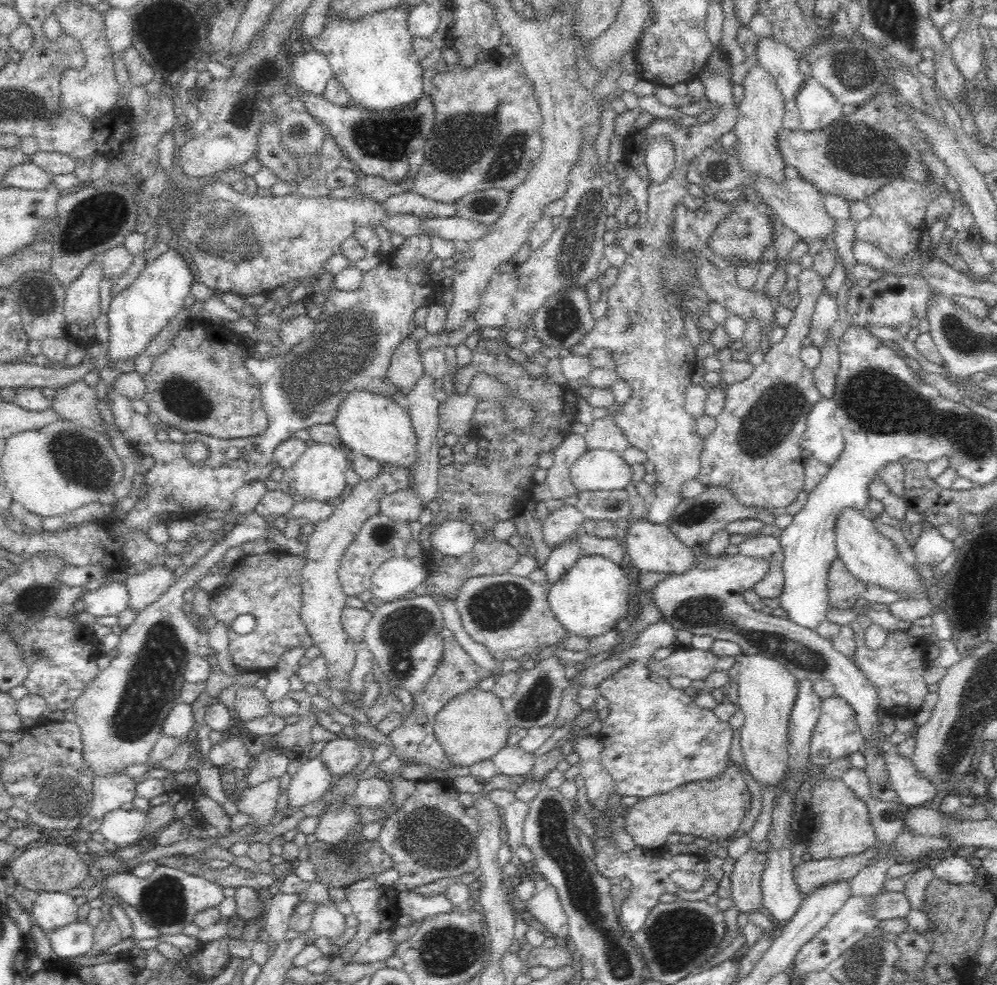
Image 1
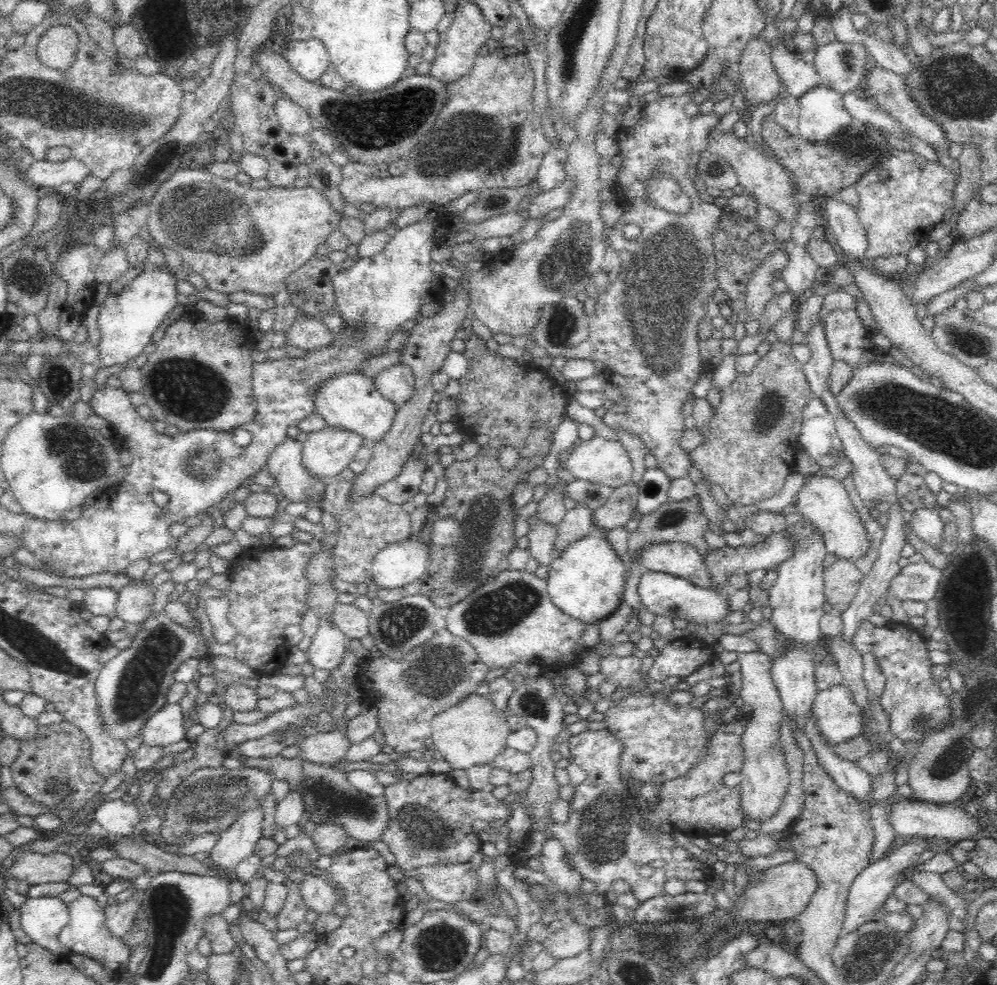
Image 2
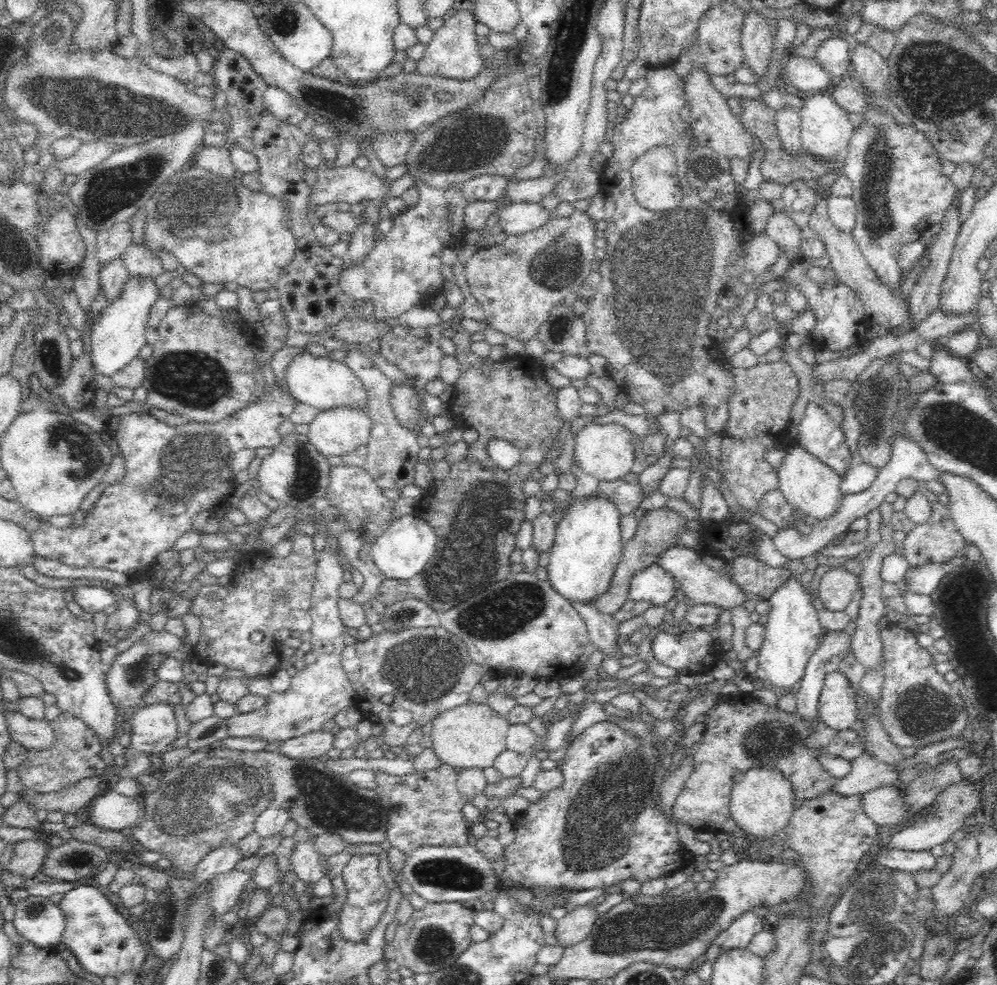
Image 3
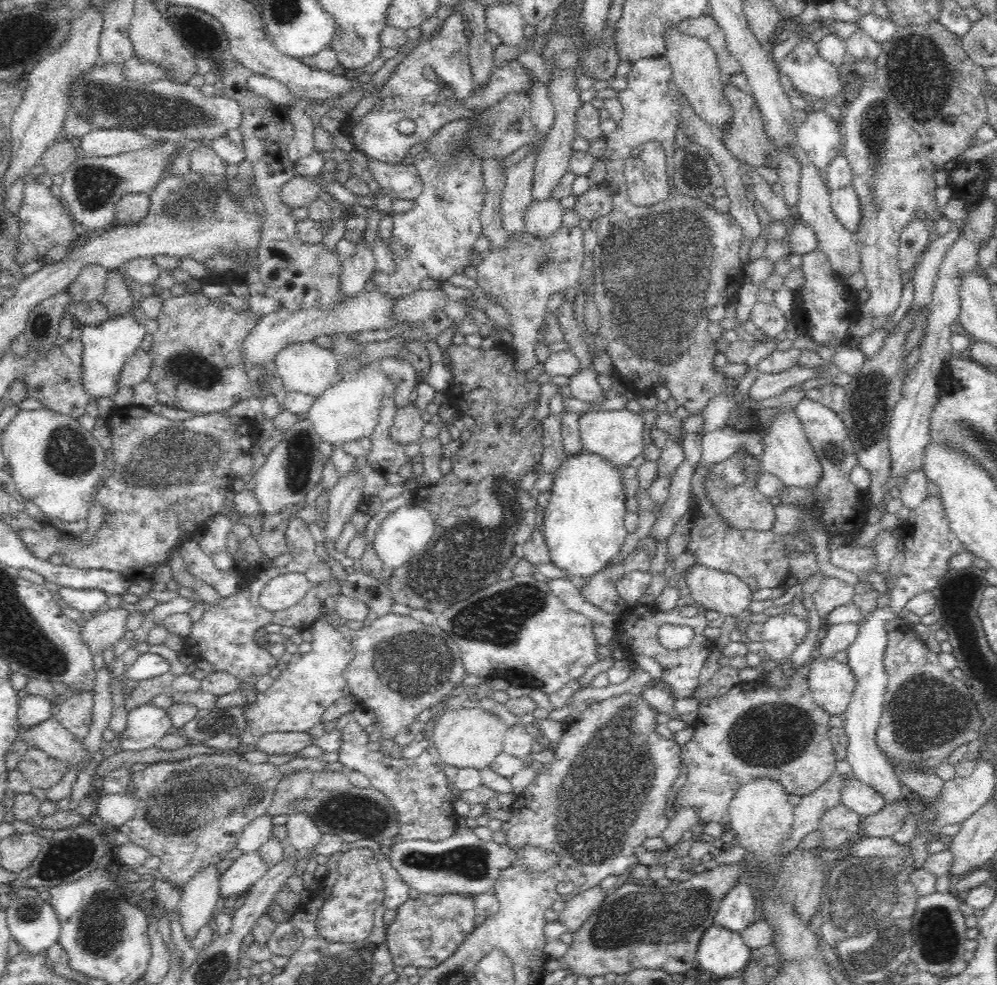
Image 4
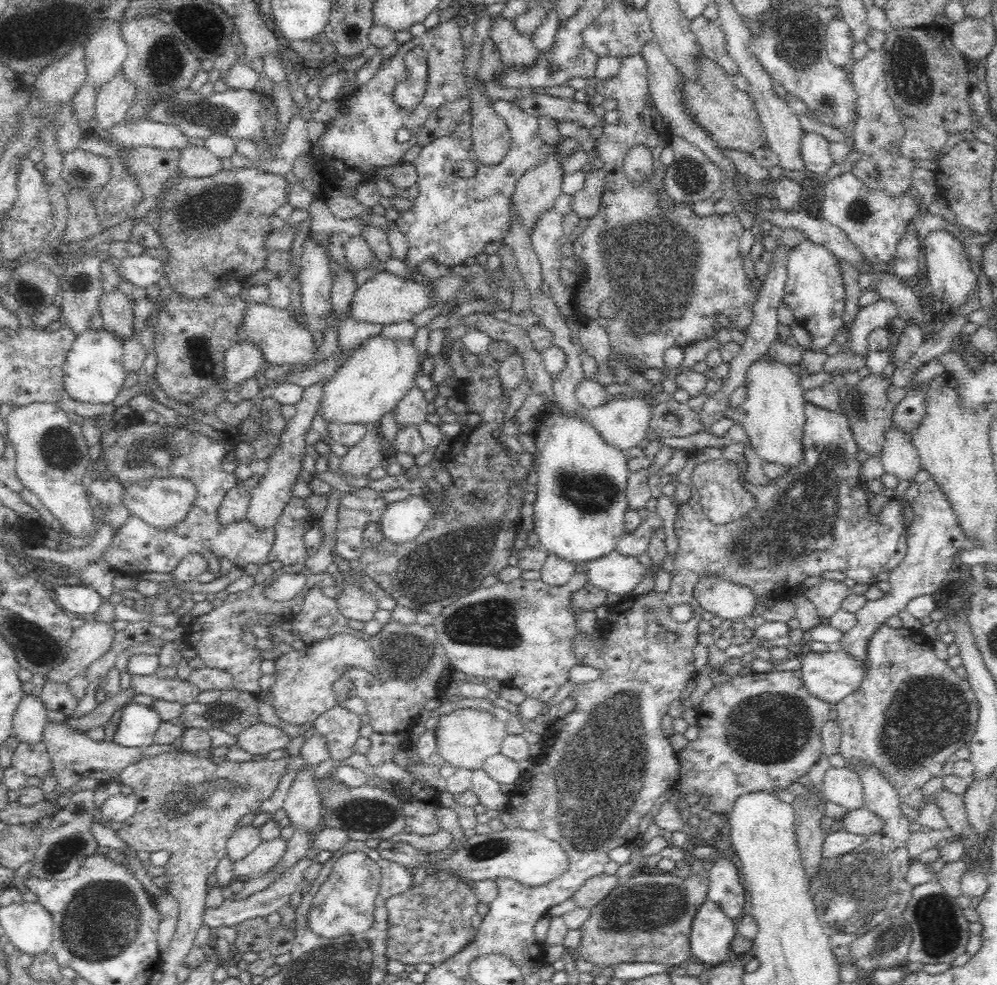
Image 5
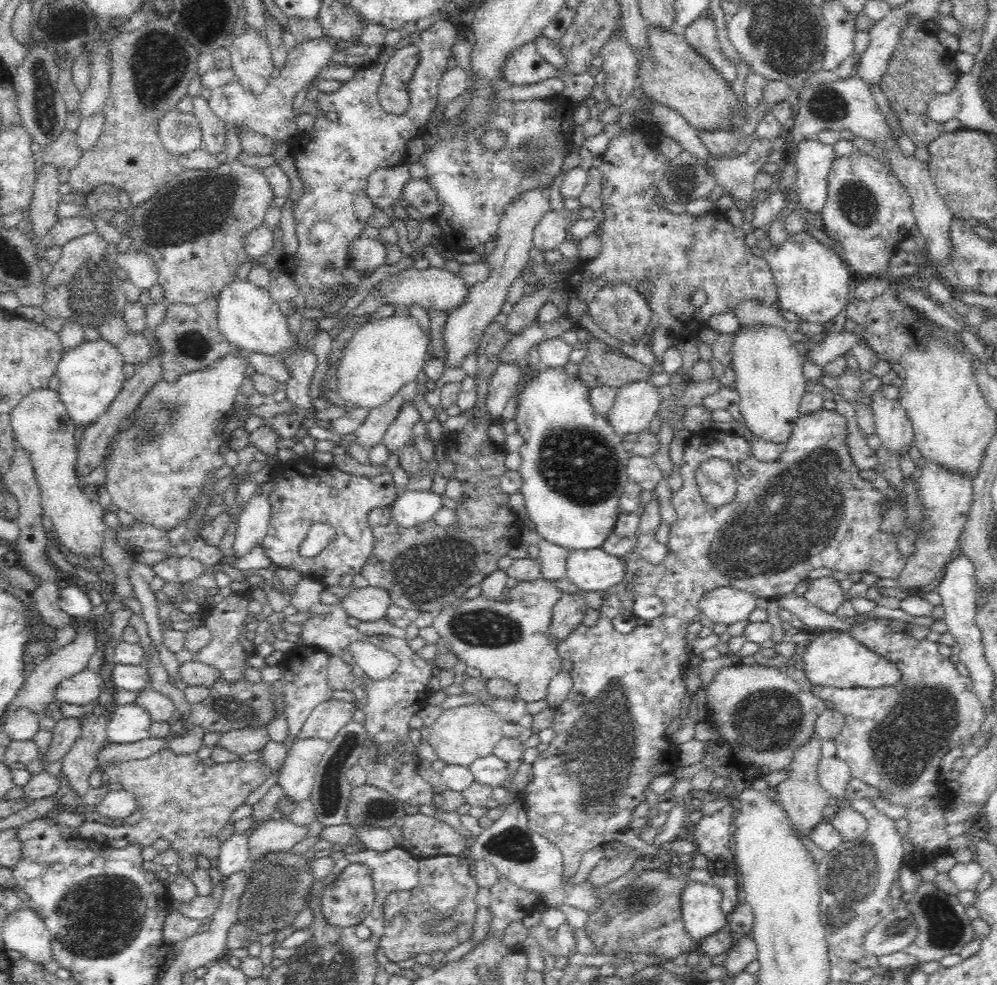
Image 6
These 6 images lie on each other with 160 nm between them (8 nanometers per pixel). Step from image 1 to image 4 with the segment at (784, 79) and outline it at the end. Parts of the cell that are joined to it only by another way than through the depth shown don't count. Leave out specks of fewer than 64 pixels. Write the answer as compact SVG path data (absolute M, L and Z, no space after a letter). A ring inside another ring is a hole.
M809 34L784 60L783 70L800 93L815 95L831 103L831 98L843 94L845 84L840 80L837 68L819 56Z

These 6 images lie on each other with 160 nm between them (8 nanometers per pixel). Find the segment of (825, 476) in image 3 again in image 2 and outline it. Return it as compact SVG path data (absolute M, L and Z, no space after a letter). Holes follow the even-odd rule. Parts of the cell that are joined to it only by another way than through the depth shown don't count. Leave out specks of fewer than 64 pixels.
M811 476L794 498L797 500L798 514L812 520L818 527L830 555L854 564L869 554L872 538L867 534L868 528L862 523L842 482L830 477Z

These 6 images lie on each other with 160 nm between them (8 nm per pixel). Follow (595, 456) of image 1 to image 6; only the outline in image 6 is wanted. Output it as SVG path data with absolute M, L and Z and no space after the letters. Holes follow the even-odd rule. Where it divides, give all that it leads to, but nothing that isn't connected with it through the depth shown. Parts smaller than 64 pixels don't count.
M649 381L629 382L618 389L612 408L604 416L622 439L628 434L648 430L652 419L657 416L660 402L657 388Z

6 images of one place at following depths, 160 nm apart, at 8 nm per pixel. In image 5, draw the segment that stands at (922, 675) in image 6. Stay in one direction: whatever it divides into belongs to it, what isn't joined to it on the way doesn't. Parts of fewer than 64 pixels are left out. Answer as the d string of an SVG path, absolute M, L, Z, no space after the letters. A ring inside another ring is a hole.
M882 626L871 638L868 647L870 672L865 675L858 692L836 705L837 723L841 728L839 753L854 769L854 762L869 762L897 788L901 802L922 810L922 786L932 778L943 776L944 762L954 757L954 752L968 746L977 731L979 702L966 678L960 678L945 660L934 654L933 642L922 632Z

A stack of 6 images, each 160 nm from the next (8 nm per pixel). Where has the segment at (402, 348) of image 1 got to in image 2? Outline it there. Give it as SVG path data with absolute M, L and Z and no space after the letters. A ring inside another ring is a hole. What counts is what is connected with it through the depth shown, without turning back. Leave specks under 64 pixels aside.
M404 363L391 365L375 376L375 385L382 396L392 400L396 408L402 405L415 389L415 376L412 369Z

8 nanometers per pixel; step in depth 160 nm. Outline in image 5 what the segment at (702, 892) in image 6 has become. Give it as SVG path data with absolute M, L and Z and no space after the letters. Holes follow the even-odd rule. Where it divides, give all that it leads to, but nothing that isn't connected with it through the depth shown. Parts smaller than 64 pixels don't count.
M708 899L698 910L696 918L693 920L690 944L691 954L694 961L704 963L708 968L713 968L719 964L728 962L730 958L734 960L731 951L731 944L737 935L735 922L726 917L726 913L714 905L714 902Z

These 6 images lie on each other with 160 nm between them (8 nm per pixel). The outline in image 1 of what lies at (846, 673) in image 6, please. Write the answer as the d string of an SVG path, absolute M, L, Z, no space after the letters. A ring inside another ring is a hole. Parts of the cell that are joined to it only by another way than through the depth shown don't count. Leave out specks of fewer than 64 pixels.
M834 696L822 701L818 722L810 743L810 760L815 767L822 769L829 764L844 757L850 757L854 752L862 750L864 739L862 738L858 723L856 723L854 711L846 700Z

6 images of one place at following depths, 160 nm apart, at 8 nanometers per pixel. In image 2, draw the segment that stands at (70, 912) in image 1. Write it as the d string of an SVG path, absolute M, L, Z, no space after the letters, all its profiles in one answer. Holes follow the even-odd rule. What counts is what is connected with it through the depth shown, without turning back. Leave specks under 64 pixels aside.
M57 896L26 898L19 906L21 925L32 943L47 948L54 955L70 955L70 950L58 942L58 934L69 922L69 908Z

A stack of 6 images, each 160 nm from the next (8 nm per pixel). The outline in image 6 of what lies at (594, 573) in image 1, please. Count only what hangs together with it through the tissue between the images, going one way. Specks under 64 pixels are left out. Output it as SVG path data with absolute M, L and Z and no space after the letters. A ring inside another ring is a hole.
M563 368L544 369L541 373L538 373L532 382L525 382L527 387L523 388L523 391L519 394L518 412L516 412L515 420L518 423L517 433L524 438L524 443L519 447L519 451L522 458L520 466L520 474L523 479L523 487L521 493L525 498L525 505L527 508L528 518L533 523L532 528L536 530L538 535L542 539L556 544L560 548L566 548L570 553L576 551L590 551L594 549L600 549L606 540L612 534L614 534L614 528L616 528L616 520L621 512L619 509L620 496L624 494L624 487L628 484L627 464L630 458L630 453L626 452L622 447L622 439L616 435L614 429L610 427L610 423L606 421L606 417L598 414L590 401L588 400L588 387L581 381L568 379L566 372Z

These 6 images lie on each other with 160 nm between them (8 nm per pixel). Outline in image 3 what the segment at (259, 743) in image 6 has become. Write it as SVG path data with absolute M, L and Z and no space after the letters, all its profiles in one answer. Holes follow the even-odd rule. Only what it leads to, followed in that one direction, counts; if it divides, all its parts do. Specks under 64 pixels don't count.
M317 730L284 741L280 752L293 759L318 759L335 748L335 731Z

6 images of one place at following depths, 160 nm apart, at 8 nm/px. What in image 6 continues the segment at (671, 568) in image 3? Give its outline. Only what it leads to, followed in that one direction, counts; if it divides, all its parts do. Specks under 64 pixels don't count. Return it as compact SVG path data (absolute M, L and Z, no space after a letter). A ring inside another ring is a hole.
M718 587L707 591L700 600L699 608L702 615L708 617L713 624L731 625L743 620L755 610L756 598L748 592L734 587Z

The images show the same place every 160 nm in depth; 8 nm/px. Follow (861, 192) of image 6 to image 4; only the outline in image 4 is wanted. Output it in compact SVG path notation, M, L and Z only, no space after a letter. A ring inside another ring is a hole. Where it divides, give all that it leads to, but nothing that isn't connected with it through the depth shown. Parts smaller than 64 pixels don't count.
M850 185L848 188L830 193L830 205L838 222L850 232L856 233L856 228L860 224L861 209L853 187Z

